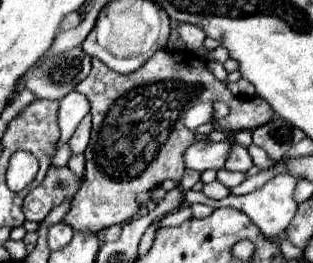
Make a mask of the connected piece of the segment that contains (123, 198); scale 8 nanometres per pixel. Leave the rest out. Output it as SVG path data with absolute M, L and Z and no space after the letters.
M158 50L154 52L144 66L140 66L136 72L130 74L118 74L104 66L100 60L92 58L92 70L90 74L76 86L78 92L82 92L92 110L92 138L84 152L86 156L86 174L84 182L74 196L74 204L64 218L74 230L80 232L92 232L98 234L104 228L110 228L114 224L122 224L130 220L138 212L136 194L148 192L154 186L160 186L164 180L172 178L176 182L182 180L184 174L184 152L190 148L194 140L194 132L188 130L184 122L184 112L204 100L222 100L230 102L234 96L226 88L224 82L216 80L214 74L208 70L206 62L202 62L200 56L188 52L188 50Z

